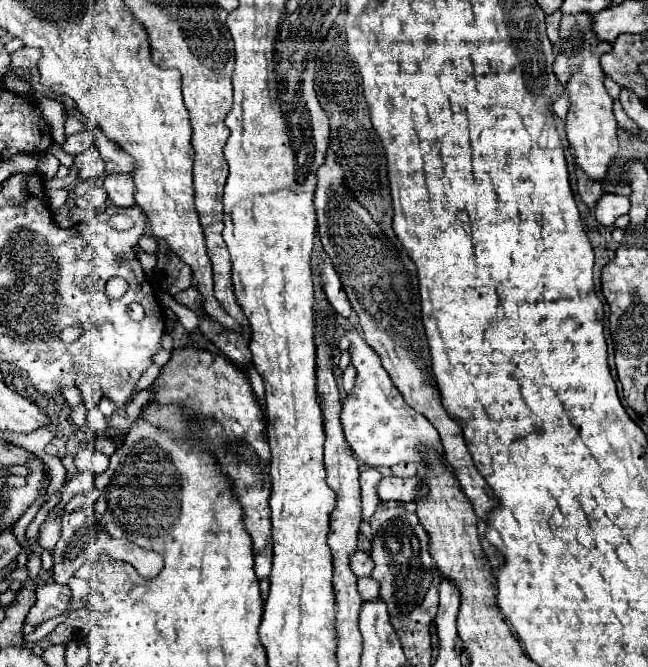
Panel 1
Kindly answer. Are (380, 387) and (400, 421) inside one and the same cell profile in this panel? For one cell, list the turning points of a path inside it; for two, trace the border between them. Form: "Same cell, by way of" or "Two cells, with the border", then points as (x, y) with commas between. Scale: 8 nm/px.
Same cell, by way of (385, 406)

